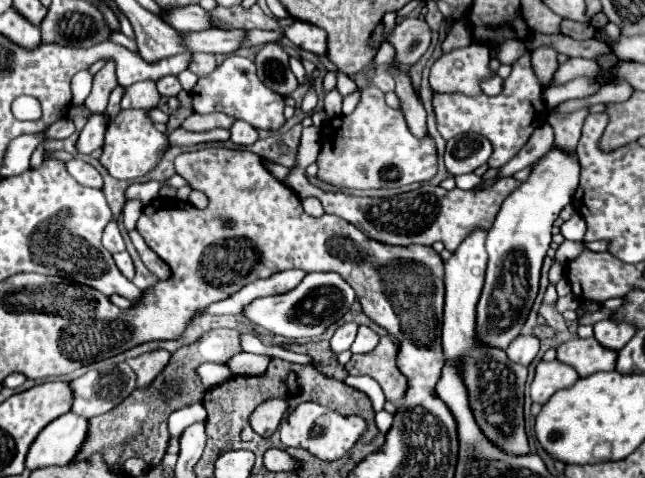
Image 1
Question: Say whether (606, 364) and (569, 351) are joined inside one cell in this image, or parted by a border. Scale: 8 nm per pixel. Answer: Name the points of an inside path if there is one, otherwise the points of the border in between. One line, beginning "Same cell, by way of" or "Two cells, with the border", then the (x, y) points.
Same cell, by way of (592, 366)

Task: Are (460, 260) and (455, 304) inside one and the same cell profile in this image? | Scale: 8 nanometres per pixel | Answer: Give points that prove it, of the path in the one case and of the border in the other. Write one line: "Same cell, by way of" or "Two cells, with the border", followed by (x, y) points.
Same cell, by way of (459, 281)

